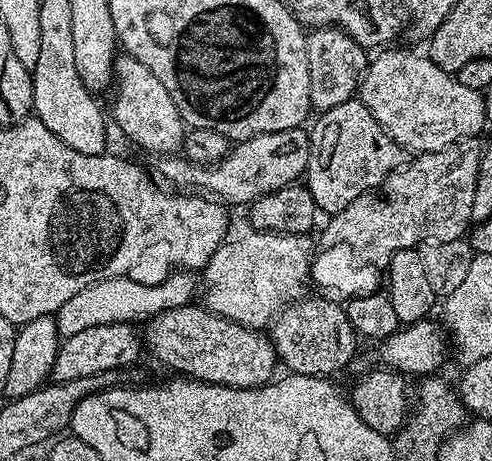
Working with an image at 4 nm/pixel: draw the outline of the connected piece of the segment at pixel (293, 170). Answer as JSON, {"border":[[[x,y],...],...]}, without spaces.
{"border":[[[304,128],[287,131],[271,131],[267,135],[255,135],[246,141],[238,141],[221,161],[213,165],[196,165],[181,155],[164,158],[161,173],[170,186],[181,191],[196,191],[208,195],[226,206],[248,207],[271,191],[279,191],[288,185],[298,184],[304,178],[309,158],[309,134]]]}

